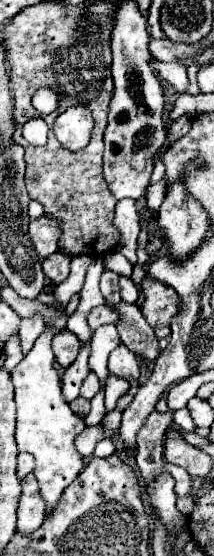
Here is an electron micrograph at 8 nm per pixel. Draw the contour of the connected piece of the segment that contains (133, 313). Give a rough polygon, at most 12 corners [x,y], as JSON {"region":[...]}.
{"region":[[104,305],[120,311],[122,343],[144,363],[160,355],[158,337],[136,305]]}

